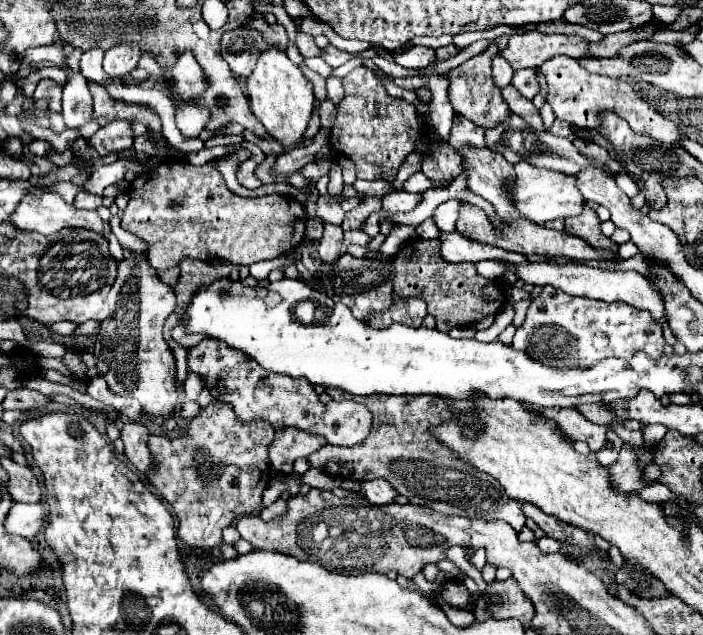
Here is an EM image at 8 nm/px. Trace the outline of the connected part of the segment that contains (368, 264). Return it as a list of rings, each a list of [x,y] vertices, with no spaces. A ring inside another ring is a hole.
[[[344,253],[334,263],[322,263],[320,285],[332,301],[344,303],[356,319],[372,311],[386,311],[392,305],[392,259],[368,259]]]

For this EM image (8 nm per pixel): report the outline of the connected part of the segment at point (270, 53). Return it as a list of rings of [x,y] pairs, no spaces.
[[[270,45],[270,49],[258,55],[258,63],[252,75],[246,79],[246,93],[252,113],[260,119],[272,139],[282,143],[286,151],[302,145],[302,135],[314,109],[314,91],[312,83],[300,73],[300,69],[286,57],[282,49]]]

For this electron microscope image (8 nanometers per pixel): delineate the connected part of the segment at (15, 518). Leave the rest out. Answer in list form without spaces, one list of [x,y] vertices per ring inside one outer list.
[[[14,503],[8,517],[4,519],[4,527],[12,535],[20,535],[26,539],[32,539],[44,523],[44,509],[42,505],[24,505],[24,503]]]

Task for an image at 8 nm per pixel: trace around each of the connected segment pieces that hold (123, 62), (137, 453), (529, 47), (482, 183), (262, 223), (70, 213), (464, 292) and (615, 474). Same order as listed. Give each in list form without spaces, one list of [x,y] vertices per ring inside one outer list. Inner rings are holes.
[[[114,45],[110,51],[106,51],[102,67],[110,77],[124,77],[138,65],[138,59],[140,49],[136,45]]]
[[[128,421],[122,427],[122,441],[124,441],[124,455],[128,457],[128,461],[140,471],[144,473],[152,459],[150,459],[150,451],[146,447],[146,441],[150,437],[150,431],[144,423],[136,423],[136,421]]]
[[[528,31],[522,35],[510,35],[508,47],[500,51],[500,55],[512,65],[514,71],[526,67],[540,67],[552,55],[570,55],[582,57],[586,53],[588,41],[566,35],[542,35],[538,31]]]
[[[472,145],[458,149],[458,153],[464,161],[462,169],[468,175],[470,191],[488,199],[500,217],[520,217],[520,213],[508,201],[508,193],[504,191],[508,177],[514,175],[514,165],[508,163],[500,153]]]
[[[190,163],[184,165],[158,165],[152,173],[142,173],[134,179],[130,189],[128,207],[122,213],[122,227],[128,233],[138,235],[148,243],[148,259],[156,269],[170,269],[178,267],[182,259],[228,259],[234,265],[252,265],[258,261],[270,261],[278,255],[294,251],[304,239],[304,225],[306,225],[306,209],[300,201],[284,195],[266,195],[258,199],[238,197],[236,193],[228,191],[226,181],[212,165],[194,167]],[[170,201],[180,201],[182,209],[172,211],[168,209]]]
[[[46,191],[40,195],[28,193],[16,207],[10,223],[22,231],[34,231],[42,235],[58,233],[64,227],[84,227],[102,233],[104,221],[94,211],[80,211],[74,205],[64,203],[58,193]]]
[[[410,239],[400,247],[400,251],[394,255],[394,293],[400,297],[422,297],[428,303],[428,313],[436,319],[436,329],[448,333],[452,327],[472,325],[482,318],[499,312],[505,306],[506,294],[492,279],[484,279],[476,273],[476,267],[472,263],[464,265],[452,265],[440,259],[438,253],[438,239]]]
[[[624,445],[620,449],[620,457],[618,461],[608,467],[608,473],[612,473],[612,489],[620,489],[620,491],[632,491],[632,489],[642,489],[646,487],[646,483],[642,483],[642,473],[638,471],[638,463],[636,463],[636,455],[632,453],[632,447]]]

